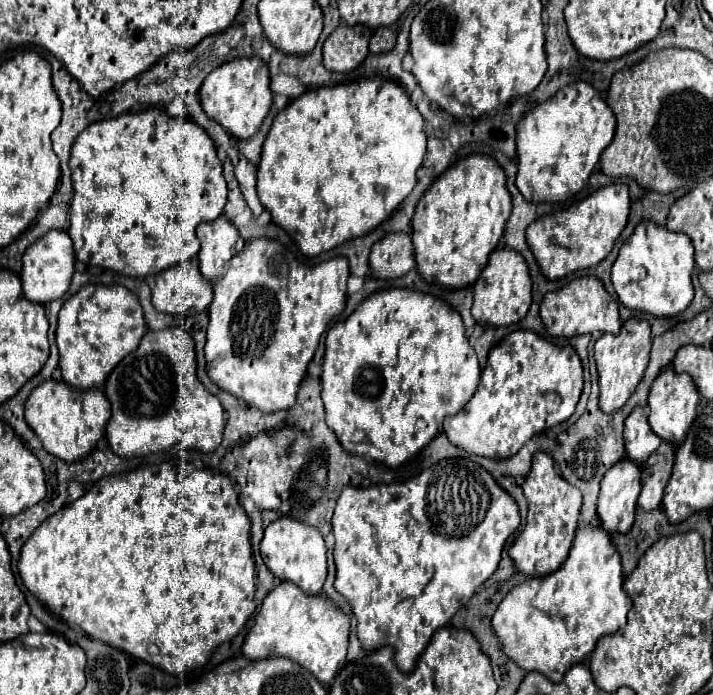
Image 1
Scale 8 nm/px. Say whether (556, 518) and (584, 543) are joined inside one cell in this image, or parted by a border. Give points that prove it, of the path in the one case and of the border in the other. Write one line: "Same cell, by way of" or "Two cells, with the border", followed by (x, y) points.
Two cells, with the border (528, 578), (544, 577), (549, 575), (549, 573), (557, 571), (569, 556), (575, 531), (580, 524)

